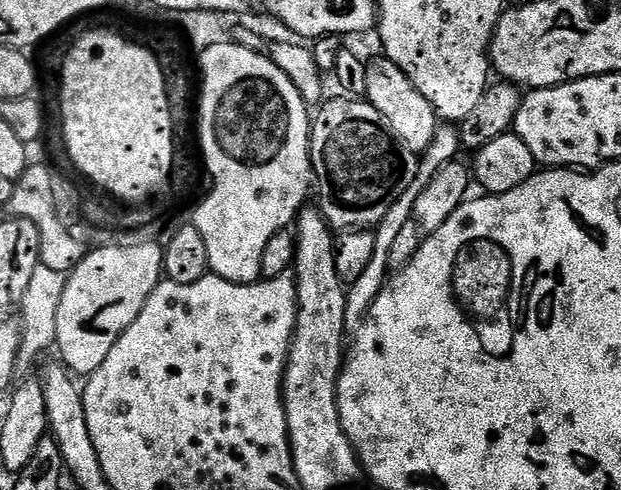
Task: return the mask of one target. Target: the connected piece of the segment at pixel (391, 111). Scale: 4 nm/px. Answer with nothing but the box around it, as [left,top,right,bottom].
[366,56,438,156]

